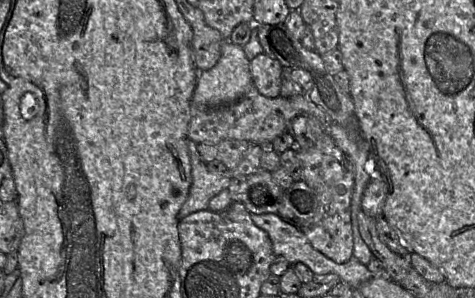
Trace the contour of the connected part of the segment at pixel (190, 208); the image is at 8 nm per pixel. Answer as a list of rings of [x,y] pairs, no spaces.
[[[188,138],[188,149],[191,159],[192,183],[189,195],[178,213],[178,220],[200,211],[208,209],[210,200],[221,191],[226,190],[231,179],[225,174],[214,174],[207,169],[197,151],[197,143]]]

